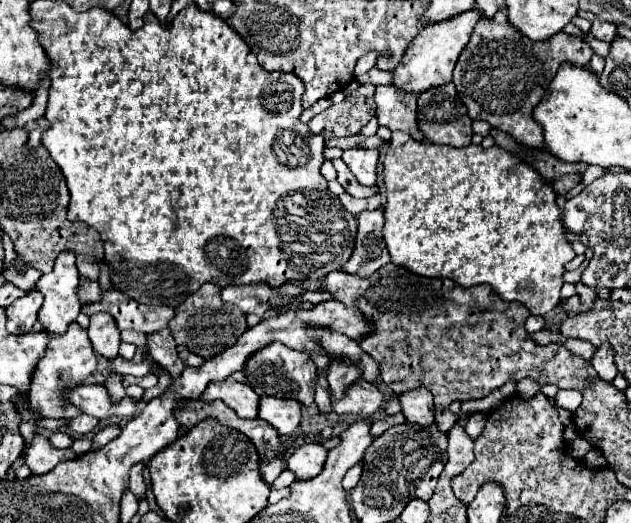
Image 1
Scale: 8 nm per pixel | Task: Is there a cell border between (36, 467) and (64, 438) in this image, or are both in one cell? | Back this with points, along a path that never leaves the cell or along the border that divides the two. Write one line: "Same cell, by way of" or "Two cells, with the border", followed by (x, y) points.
Two cells, with the border (48, 435), (50, 443), (53, 446), (56, 446), (58, 449), (64, 450), (70, 448)

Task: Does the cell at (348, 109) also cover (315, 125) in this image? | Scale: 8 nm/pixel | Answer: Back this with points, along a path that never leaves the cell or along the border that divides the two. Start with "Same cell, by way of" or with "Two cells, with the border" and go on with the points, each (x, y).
Same cell, by way of (332, 116)

